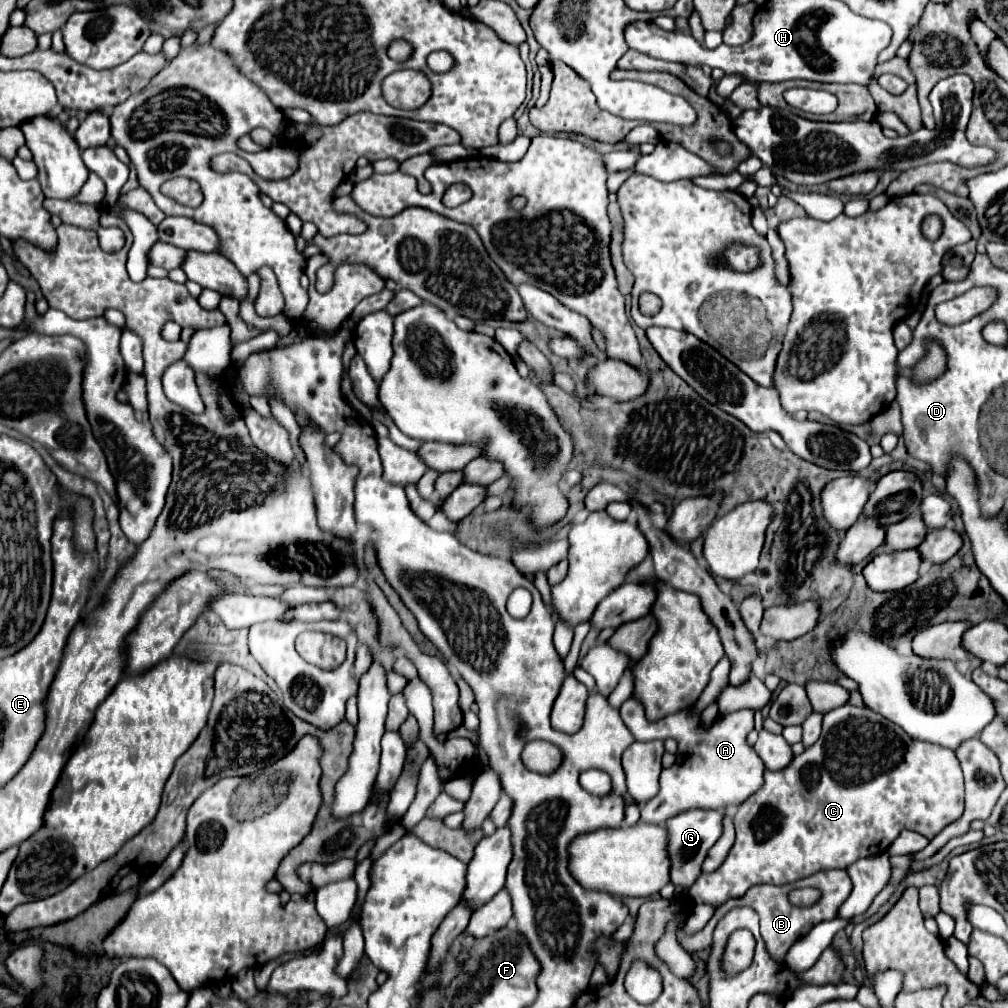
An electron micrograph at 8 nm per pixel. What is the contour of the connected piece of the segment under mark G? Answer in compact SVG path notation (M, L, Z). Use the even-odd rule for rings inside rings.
M690 810L688 814L678 814L676 818L670 818L666 822L666 828L670 832L668 840L668 854L670 854L670 876L674 886L690 888L696 878L700 876L702 862L708 854L708 850L714 846L714 842L722 836L722 818L724 812L720 810Z

